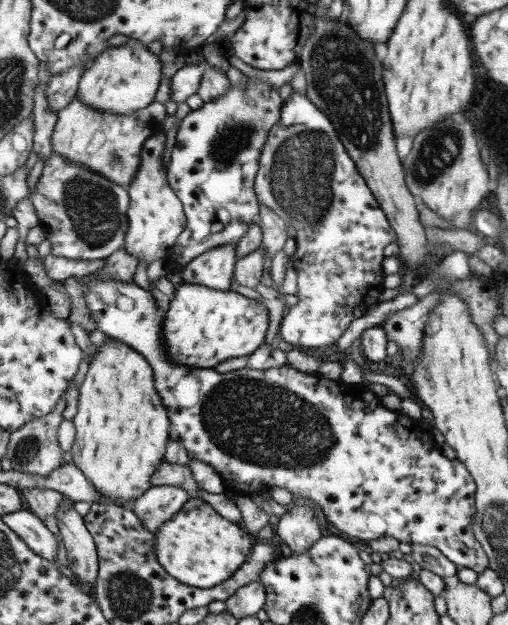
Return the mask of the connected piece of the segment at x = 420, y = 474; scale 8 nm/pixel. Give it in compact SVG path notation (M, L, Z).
M95 278L95 281L79 282L81 291L83 292L86 306L90 311L96 323L96 329L104 332L109 337L118 339L126 344L133 346L142 355L153 364L153 370L157 382L157 390L162 396L165 405L169 408L169 416L171 419L170 432L171 439L181 441L189 451L191 459L199 459L205 461L208 465L215 467L217 472L222 476L224 485L227 490L232 490L236 494L252 498L254 494L260 492L270 492L274 487L284 487L294 494L296 501L314 503L321 511L323 517L335 526L340 532L346 534L349 539L358 538L361 545L365 545L369 541L382 539L382 537L390 536L399 542L406 542L409 545L422 544L424 546L434 546L440 549L446 558L450 559L459 568L468 568L476 571L479 575L484 570L491 568L490 559L486 554L486 550L478 541L477 535L474 533L472 525L472 517L477 515L477 482L473 478L470 470L456 457L449 460L442 454L440 443L434 439L432 430L426 425L421 424L421 420L406 416L396 410L386 408L380 402L380 397L374 392L368 391L362 384L346 384L340 379L332 380L324 378L317 374L308 375L288 364L284 367L272 367L266 370L252 369L248 365L238 370L225 372L220 374L213 368L202 369L201 367L189 367L188 365L179 365L173 361L173 357L169 356L169 346L165 343L164 319L158 313L158 305L154 295L149 291L139 287L133 281L103 281L101 278Z

